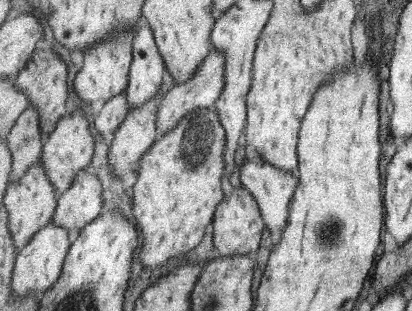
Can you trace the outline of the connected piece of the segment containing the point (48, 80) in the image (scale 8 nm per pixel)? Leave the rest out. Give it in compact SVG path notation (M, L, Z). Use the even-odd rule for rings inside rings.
M51 49L36 50L27 66L16 76L17 88L24 90L30 98L30 107L38 109L40 115L40 133L46 140L56 130L57 124L63 119L68 105L68 67L62 61L60 53Z

